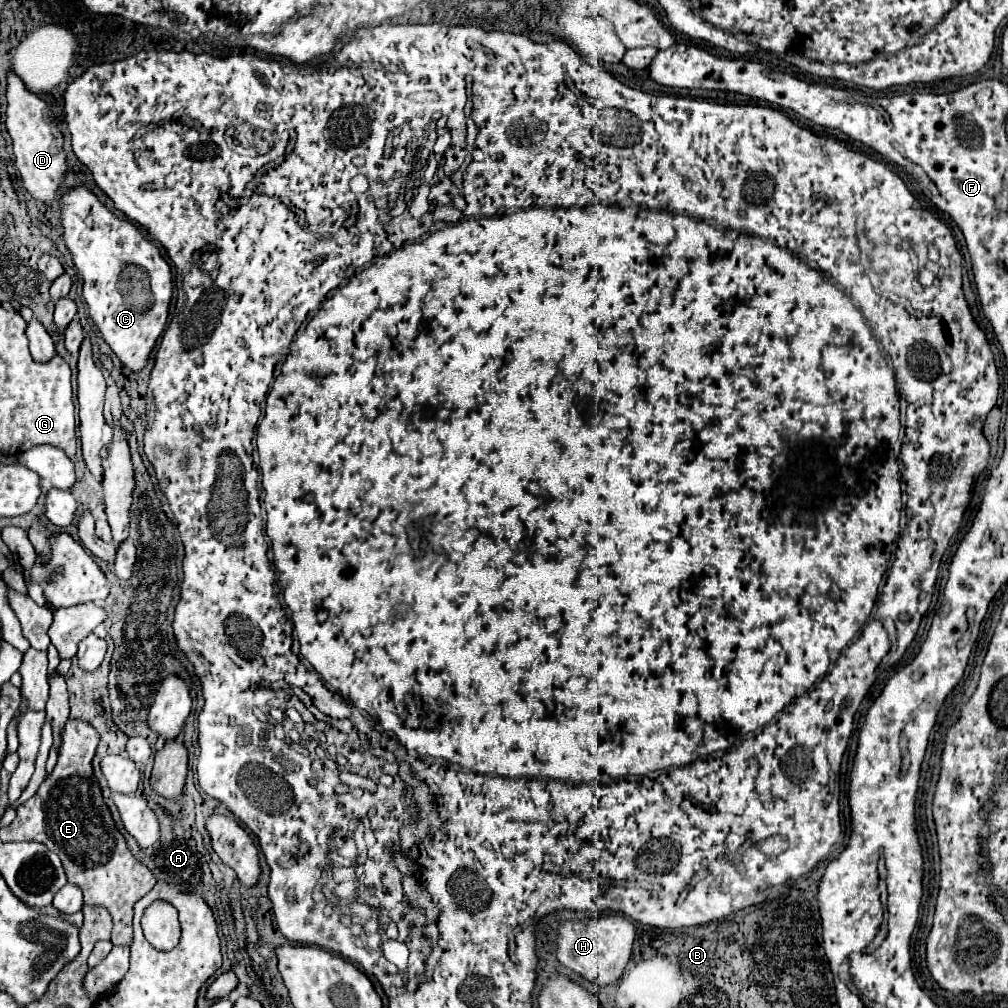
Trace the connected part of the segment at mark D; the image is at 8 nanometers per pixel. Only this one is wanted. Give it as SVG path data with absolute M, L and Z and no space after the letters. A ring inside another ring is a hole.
M9 73L7 85L7 117L5 125L13 139L13 153L15 153L15 167L21 173L23 187L41 203L51 207L55 203L57 191L63 187L63 179L67 173L67 159L63 151L63 135L59 125L55 123L55 115L49 105L31 93L19 77Z

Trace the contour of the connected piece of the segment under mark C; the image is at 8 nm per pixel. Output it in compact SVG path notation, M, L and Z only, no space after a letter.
M75 187L63 197L61 223L65 229L63 233L65 245L71 251L73 263L83 277L83 297L89 305L89 315L93 323L97 325L101 337L109 343L109 347L115 351L115 355L131 373L143 371L157 339L165 331L167 317L169 317L169 305L173 297L173 275L167 261L161 257L159 247L151 243L133 223L125 219L117 219L85 187Z

